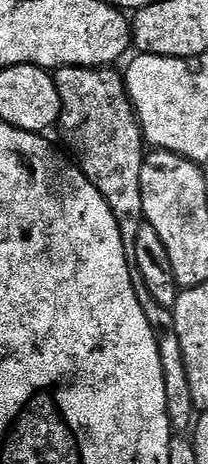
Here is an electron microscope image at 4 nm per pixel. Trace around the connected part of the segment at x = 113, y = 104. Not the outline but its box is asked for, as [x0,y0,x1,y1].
[55,65,147,259]

